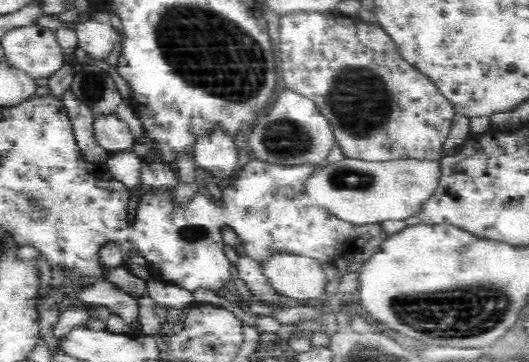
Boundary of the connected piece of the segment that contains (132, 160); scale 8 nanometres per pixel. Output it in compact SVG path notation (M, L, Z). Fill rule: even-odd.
M132 149L111 154L107 161L107 169L111 176L122 183L130 198L138 196L140 202L149 194L147 187L141 181L142 164L143 162L133 155Z

